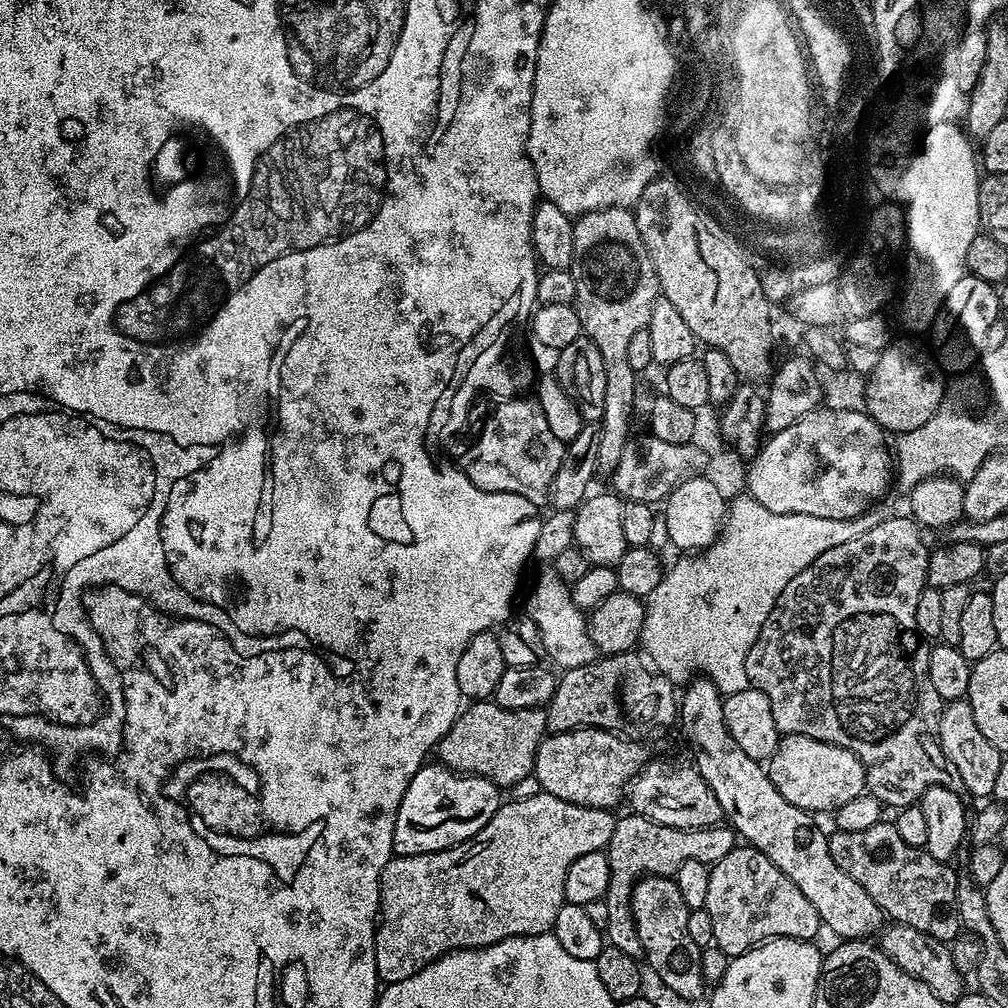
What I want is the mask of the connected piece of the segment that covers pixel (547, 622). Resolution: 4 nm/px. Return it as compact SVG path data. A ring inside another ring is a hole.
M555 567L545 568L548 569L537 578L536 585L528 596L526 614L538 626L547 659L549 661L552 659L551 663L557 669L567 670L586 666L598 656L594 642L588 633L588 616L585 609L576 605L571 587L564 583L563 578L556 573Z

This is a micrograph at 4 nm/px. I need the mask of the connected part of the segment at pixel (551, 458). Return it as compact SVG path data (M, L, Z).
M516 394L511 398L499 401L500 405L488 416L488 421L480 428L480 437L464 452L464 457L458 460L459 467L463 468L466 478L474 482L484 492L505 492L518 494L527 500L543 501L552 490L554 474L558 474L558 466L562 466L566 444L558 440L543 413L542 406L536 398L528 394Z

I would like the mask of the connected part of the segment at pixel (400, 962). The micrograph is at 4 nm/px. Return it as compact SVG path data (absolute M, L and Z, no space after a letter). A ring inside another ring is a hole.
M541 790L534 797L522 798L521 800L509 799L501 803L500 808L478 830L478 834L471 836L466 842L455 844L452 848L438 850L430 854L414 854L413 856L396 856L388 861L388 865L382 870L380 875L380 910L378 913L378 923L376 925L376 974L384 984L402 982L402 978L410 978L410 974L418 974L436 960L439 956L444 956L448 952L455 952L457 948L485 948L494 942L502 942L506 938L515 936L537 936L543 932L551 932L554 926L554 918L558 918L558 910L566 903L564 891L566 890L566 874L570 866L582 854L605 851L614 834L614 826L617 817L607 808L587 808L578 806L574 802L566 802L562 798L554 798L554 794Z

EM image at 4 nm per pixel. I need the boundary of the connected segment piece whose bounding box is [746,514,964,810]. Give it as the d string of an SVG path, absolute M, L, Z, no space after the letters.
M911 515L882 518L866 534L858 534L858 538L850 538L850 542L842 542L842 546L834 546L826 550L826 554L818 554L814 562L802 574L794 574L790 582L786 582L786 590L778 598L774 610L766 618L754 646L750 646L750 654L746 654L746 674L748 683L753 688L762 690L766 698L770 698L770 710L774 710L774 722L778 730L786 736L802 734L806 738L818 738L818 742L830 742L834 746L842 746L850 750L864 763L864 783L867 795L878 798L881 806L899 810L915 805L930 786L946 786L950 790L960 792L964 783L958 778L958 770L954 770L954 762L946 758L938 738L938 722L945 701L940 699L928 673L929 645L915 622L918 596L922 594L928 582L929 545L924 545L925 533Z

